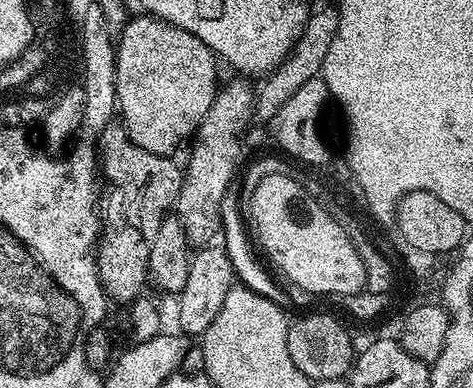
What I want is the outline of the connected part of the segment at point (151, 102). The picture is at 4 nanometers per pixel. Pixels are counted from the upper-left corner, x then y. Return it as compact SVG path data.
M132 16L117 37L115 46L117 113L123 128L127 131L127 138L134 141L137 147L166 157L174 154L174 149L183 140L186 142L194 138L195 129L205 119L220 84L219 73L215 70L217 58L205 42L196 40L195 45L191 45L192 34L185 32L181 27L162 21L159 17L142 16Z

